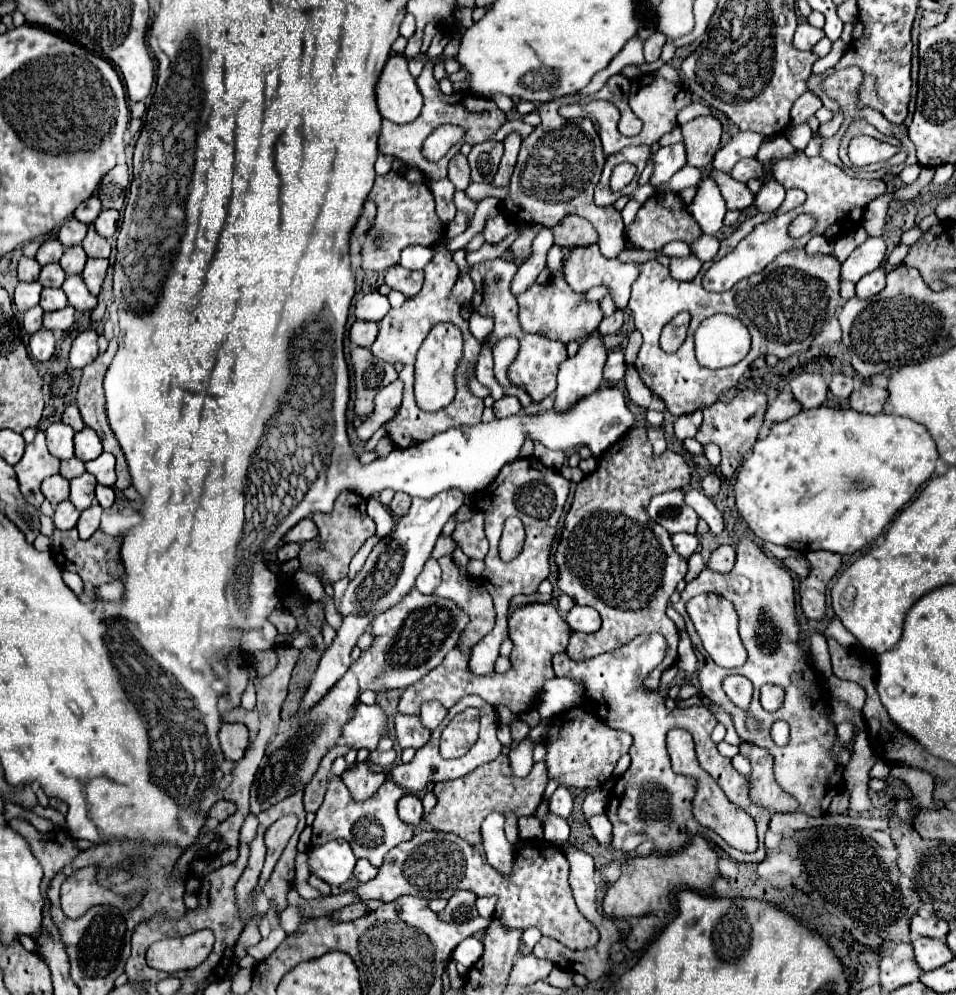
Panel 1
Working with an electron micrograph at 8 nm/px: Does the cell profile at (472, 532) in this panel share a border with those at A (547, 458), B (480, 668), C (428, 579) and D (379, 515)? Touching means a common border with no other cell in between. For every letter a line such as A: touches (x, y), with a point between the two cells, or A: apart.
A: apart
B: touches (484, 533)
C: apart
D: apart

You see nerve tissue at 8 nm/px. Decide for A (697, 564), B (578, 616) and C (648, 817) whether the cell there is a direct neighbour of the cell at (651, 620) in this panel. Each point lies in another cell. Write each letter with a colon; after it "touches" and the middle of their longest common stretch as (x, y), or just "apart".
A: touches (686, 570)
B: touches (597, 612)
C: touches (625, 644)

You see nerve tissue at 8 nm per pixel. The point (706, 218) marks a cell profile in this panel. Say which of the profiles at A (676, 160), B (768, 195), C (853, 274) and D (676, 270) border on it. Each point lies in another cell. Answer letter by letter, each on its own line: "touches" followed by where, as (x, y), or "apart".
A: apart
B: apart
C: apart
D: apart

